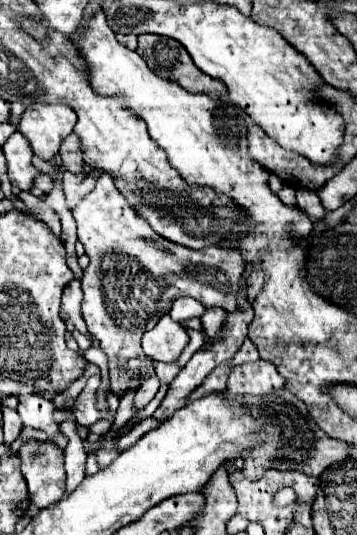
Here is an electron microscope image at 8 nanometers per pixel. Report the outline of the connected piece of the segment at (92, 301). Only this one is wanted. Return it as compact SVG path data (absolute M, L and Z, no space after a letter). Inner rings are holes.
M102 174L94 192L74 208L74 220L78 224L78 240L90 258L90 266L82 278L82 318L86 320L88 332L108 354L110 388L114 396L122 398L128 390L138 390L148 374L155 374L153 364L136 372L126 372L126 362L130 358L146 358L140 348L140 338L168 314L176 298L192 296L200 300L204 308L218 306L226 312L238 310L236 294L244 272L238 250L224 250L220 246L186 250L184 246L160 238L148 220L118 192L108 174ZM134 378L138 380L136 386L132 386Z

